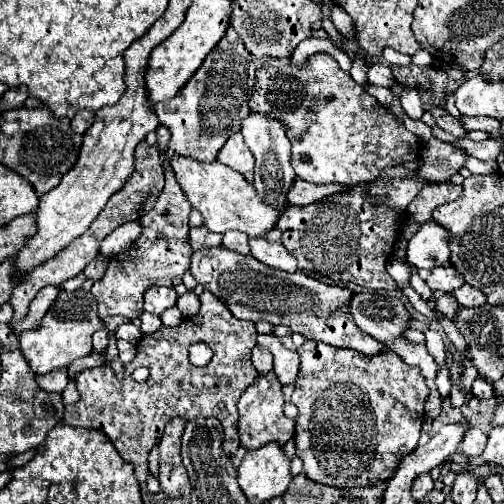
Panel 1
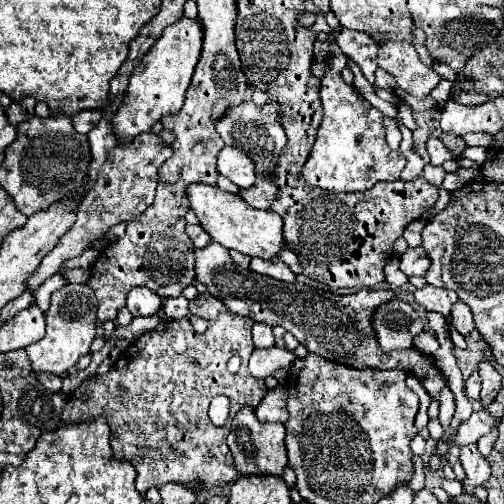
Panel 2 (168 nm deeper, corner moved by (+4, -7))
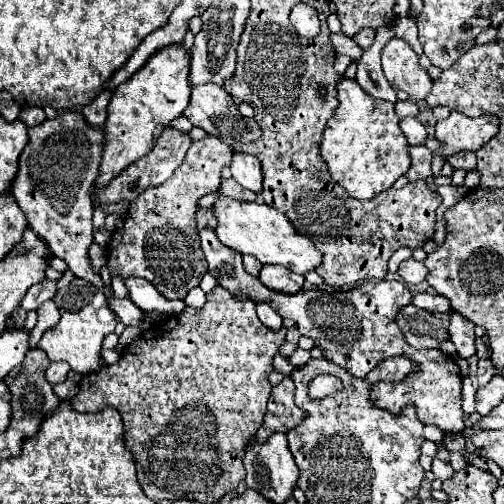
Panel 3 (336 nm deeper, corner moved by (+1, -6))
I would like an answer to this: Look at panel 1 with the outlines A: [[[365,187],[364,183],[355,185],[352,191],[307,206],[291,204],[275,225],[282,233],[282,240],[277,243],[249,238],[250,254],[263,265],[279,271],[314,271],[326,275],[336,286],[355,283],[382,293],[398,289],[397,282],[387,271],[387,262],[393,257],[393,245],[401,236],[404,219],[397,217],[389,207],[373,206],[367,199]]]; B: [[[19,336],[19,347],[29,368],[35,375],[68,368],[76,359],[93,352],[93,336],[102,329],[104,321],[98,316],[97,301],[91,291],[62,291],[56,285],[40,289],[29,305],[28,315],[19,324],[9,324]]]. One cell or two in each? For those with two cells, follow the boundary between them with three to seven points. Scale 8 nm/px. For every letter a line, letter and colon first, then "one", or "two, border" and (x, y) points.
A: two, border (281, 241), (285, 250), (296, 259), (296, 265), (299, 269)
B: two, border (62, 291), (45, 312), (39, 324), (35, 328), (23, 330), (19, 335)

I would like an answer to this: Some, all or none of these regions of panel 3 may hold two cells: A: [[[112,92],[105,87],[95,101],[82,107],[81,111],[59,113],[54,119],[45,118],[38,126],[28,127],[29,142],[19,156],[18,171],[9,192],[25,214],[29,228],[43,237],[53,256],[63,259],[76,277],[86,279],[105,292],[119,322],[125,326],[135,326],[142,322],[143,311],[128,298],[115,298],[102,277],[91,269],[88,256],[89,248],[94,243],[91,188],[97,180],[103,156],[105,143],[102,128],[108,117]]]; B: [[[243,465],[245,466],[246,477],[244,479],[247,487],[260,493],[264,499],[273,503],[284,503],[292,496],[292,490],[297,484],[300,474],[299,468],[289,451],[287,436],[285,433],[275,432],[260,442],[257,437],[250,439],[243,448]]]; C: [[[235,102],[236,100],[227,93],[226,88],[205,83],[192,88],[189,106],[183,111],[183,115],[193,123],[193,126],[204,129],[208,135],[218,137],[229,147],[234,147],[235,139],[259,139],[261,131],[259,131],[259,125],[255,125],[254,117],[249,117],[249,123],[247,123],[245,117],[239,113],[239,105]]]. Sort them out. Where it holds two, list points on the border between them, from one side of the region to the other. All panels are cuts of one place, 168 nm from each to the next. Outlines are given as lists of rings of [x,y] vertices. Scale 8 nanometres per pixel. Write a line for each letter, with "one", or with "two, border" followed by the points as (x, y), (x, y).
A: two, border (81, 111), (83, 119), (90, 126), (101, 128)
B: one
C: one

